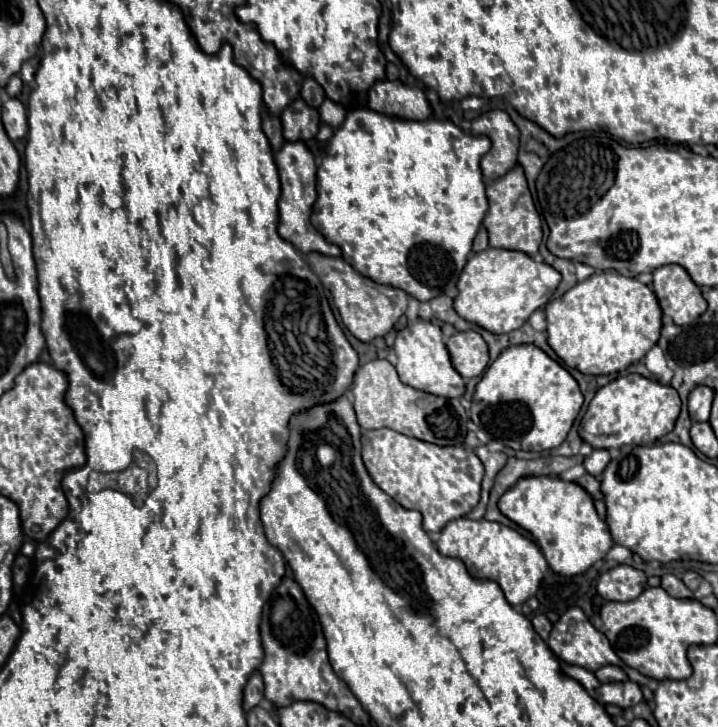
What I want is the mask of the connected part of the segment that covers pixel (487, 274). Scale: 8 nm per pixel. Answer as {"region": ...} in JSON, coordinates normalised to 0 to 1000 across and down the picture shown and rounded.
{"region":[[[681,340],[656,351],[656,356],[648,362],[636,387],[639,403],[631,411],[631,425],[642,439],[684,458],[712,458],[714,453],[723,453],[745,425],[762,420],[779,387],[781,378],[762,362],[745,362],[726,345]]]}

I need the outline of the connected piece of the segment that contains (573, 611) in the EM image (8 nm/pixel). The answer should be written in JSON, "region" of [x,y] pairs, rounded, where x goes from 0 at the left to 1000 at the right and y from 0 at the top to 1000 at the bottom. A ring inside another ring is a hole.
{"region":[[[795,835],[795,838],[770,860],[770,868],[767,868],[767,876],[765,876],[762,884],[765,884],[767,895],[770,895],[781,909],[787,909],[787,912],[792,912],[792,915],[804,915],[804,917],[812,917],[812,920],[818,920],[818,923],[831,923],[831,920],[843,917],[843,915],[865,915],[865,917],[873,923],[873,928],[876,928],[879,937],[884,937],[884,939],[890,939],[890,942],[901,942],[901,931],[896,931],[896,928],[887,926],[884,920],[876,920],[876,917],[868,915],[868,909],[854,898],[854,893],[851,893],[845,876],[843,876],[837,868],[831,868],[831,865],[820,857],[820,851],[815,849],[815,843],[812,843],[806,835]]]}

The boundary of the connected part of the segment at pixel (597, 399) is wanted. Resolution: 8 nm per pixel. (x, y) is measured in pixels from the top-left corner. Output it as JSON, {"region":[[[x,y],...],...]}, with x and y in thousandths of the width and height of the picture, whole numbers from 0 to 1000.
{"region":[[[868,516],[837,532],[823,549],[806,585],[806,601],[826,618],[851,618],[865,612],[901,612],[929,598],[946,574],[948,549],[935,530],[898,521],[893,516]]]}

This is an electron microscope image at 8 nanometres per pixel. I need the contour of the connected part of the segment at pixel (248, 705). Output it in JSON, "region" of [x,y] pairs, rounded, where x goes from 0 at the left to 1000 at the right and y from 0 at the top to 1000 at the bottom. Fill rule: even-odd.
{"region":[[[352,923],[352,928],[347,931],[341,950],[338,950],[338,975],[347,978],[355,970],[361,970],[361,964],[366,961],[366,934],[361,923]]]}

